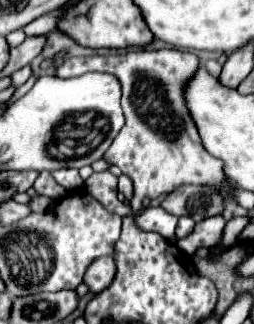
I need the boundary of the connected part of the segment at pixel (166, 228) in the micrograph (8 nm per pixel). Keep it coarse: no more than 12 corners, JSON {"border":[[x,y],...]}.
{"border":[[146,208],[138,226],[174,238],[178,218],[166,210]]}

